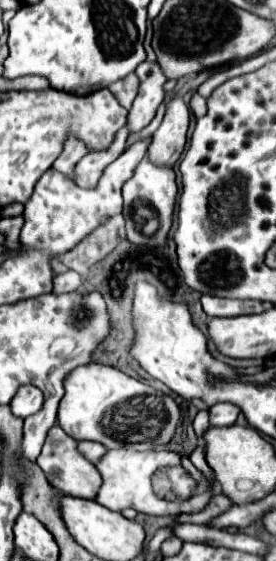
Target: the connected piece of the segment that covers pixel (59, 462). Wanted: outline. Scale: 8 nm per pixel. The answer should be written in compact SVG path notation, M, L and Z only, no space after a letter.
M58 424L52 426L48 436L46 436L46 444L42 448L42 454L38 456L38 466L42 468L48 482L56 490L60 490L64 494L70 494L70 496L76 496L76 498L94 500L100 486L102 486L102 476L100 476L98 468L92 462L86 462L86 458L82 458L82 454L78 454L76 440L66 436Z

